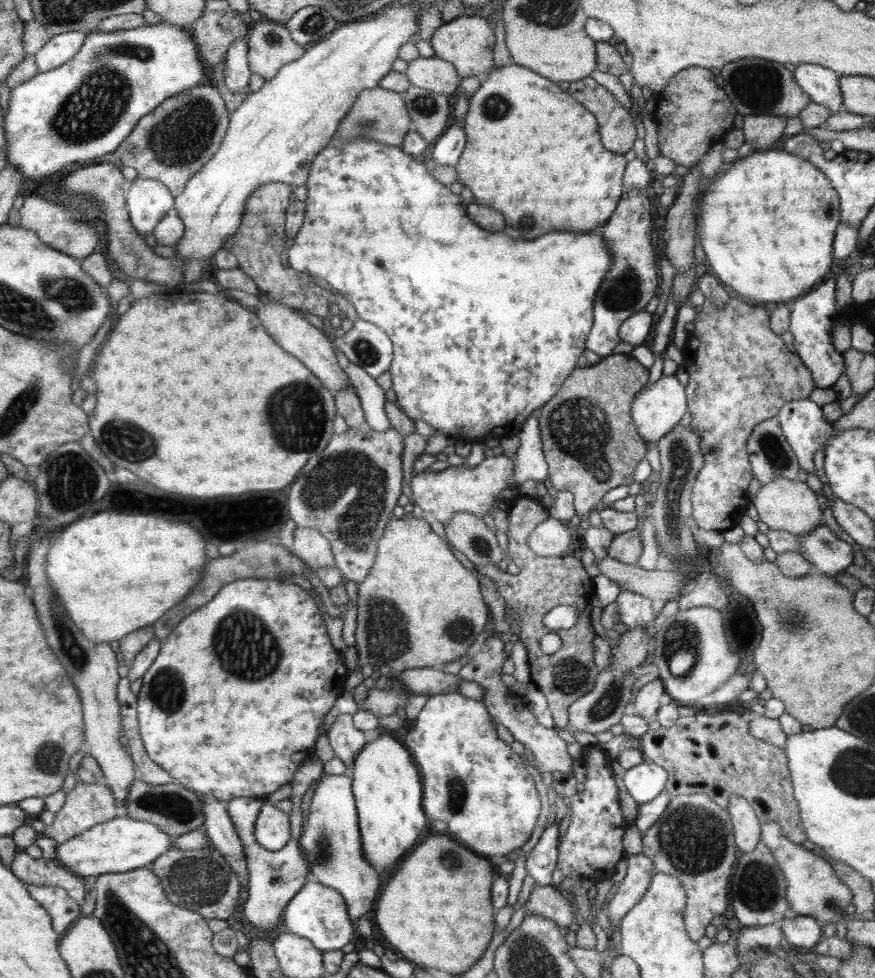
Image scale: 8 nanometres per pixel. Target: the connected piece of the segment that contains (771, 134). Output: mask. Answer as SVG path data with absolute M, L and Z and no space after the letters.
M745 116L741 129L745 142L755 151L772 148L784 135L785 127L784 116Z

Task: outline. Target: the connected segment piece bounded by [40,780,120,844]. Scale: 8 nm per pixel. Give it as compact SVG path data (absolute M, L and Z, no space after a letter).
M77 781L74 788L67 794L62 808L54 815L52 824L45 825L44 831L40 833L41 836L53 838L58 844L65 843L70 837L92 828L95 824L112 820L120 813L117 800L106 783L88 784Z

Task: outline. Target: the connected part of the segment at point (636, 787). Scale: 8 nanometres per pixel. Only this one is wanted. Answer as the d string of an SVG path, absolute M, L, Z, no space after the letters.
M640 763L626 769L624 784L638 804L654 800L668 782L668 773L658 764Z

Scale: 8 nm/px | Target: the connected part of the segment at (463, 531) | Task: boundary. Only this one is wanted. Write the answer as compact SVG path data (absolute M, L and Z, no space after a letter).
M458 512L444 525L447 542L459 550L475 566L498 564L504 558L497 537L474 514Z

